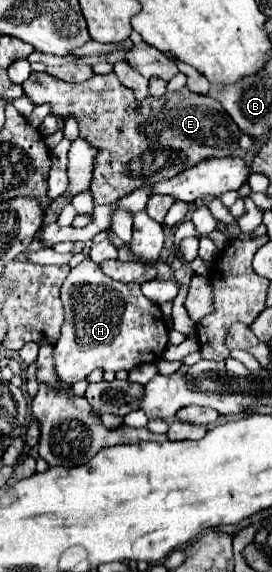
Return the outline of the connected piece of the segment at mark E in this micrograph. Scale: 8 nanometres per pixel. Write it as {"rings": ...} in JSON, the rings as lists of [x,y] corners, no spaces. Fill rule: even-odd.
{"rings":[[[30,73],[30,77],[24,81],[24,95],[32,101],[32,105],[50,105],[50,113],[58,115],[60,119],[68,119],[70,115],[78,121],[80,137],[98,151],[94,157],[94,179],[92,179],[92,195],[96,205],[112,205],[118,199],[130,195],[132,191],[158,183],[160,179],[168,179],[172,175],[178,175],[180,171],[186,171],[188,167],[194,167],[196,163],[208,159],[208,157],[228,157],[236,155],[238,151],[238,137],[240,129],[232,121],[232,117],[222,109],[222,105],[204,95],[190,93],[188,89],[180,93],[166,93],[158,99],[146,97],[142,105],[136,109],[134,93],[124,87],[116,75],[94,75],[92,79],[84,83],[66,83],[56,77],[50,77],[48,73]]]}

